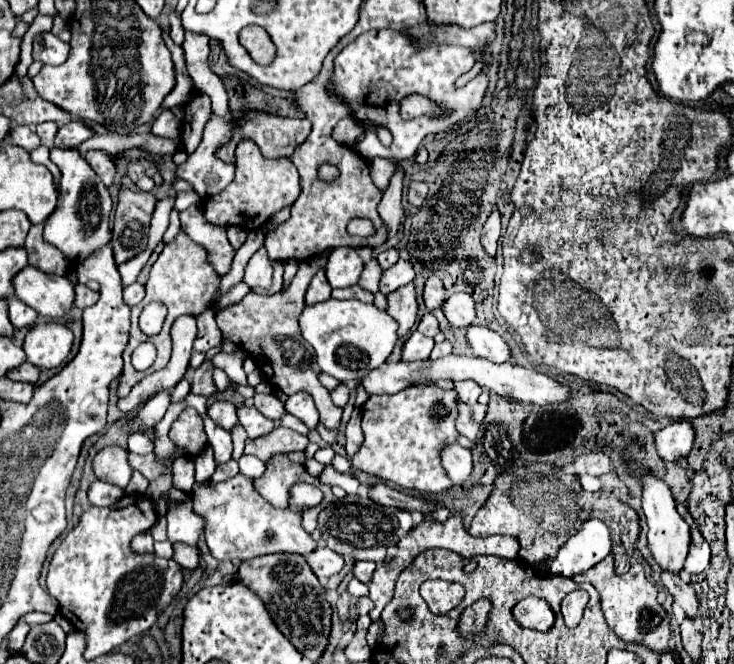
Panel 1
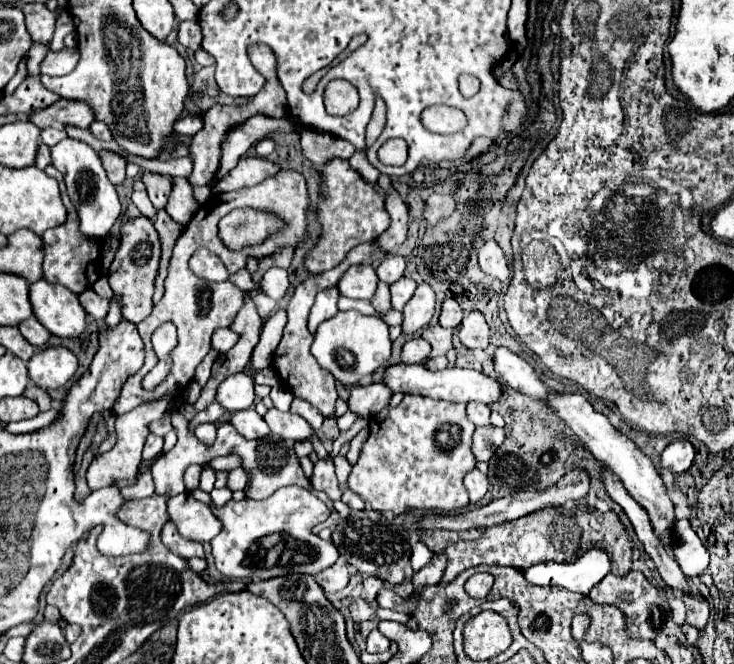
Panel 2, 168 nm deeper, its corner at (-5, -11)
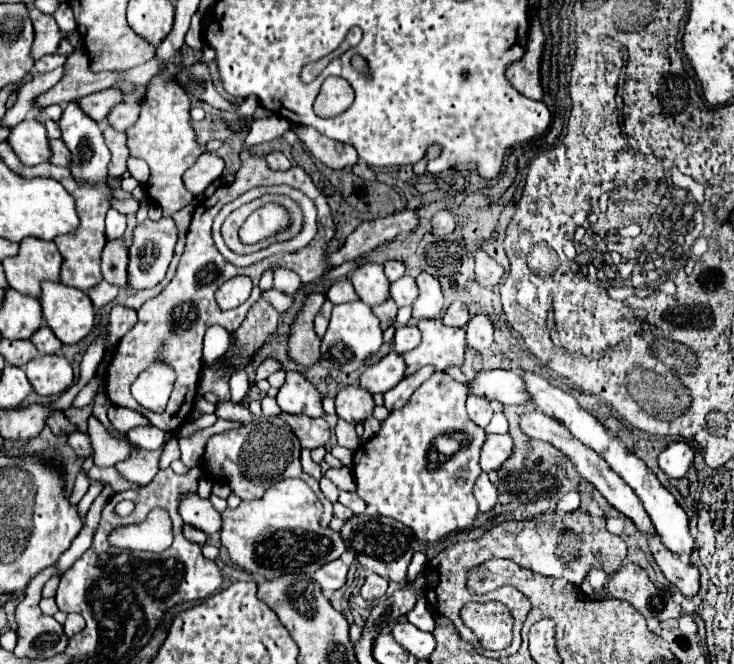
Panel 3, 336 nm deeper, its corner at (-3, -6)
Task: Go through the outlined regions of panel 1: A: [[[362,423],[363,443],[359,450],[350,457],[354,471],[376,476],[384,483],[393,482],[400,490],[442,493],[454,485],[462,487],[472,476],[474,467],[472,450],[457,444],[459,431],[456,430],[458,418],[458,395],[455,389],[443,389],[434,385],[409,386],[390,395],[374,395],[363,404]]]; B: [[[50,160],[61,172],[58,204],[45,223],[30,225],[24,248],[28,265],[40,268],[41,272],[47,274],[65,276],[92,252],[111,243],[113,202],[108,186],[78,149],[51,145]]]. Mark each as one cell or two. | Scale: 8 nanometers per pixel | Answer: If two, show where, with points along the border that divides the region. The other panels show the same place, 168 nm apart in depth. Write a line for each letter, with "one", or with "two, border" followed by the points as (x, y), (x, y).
A: two, border (455, 443), (450, 443), (439, 454), (442, 467), (454, 484)
B: two, border (44, 223), (42, 236), (75, 265)

